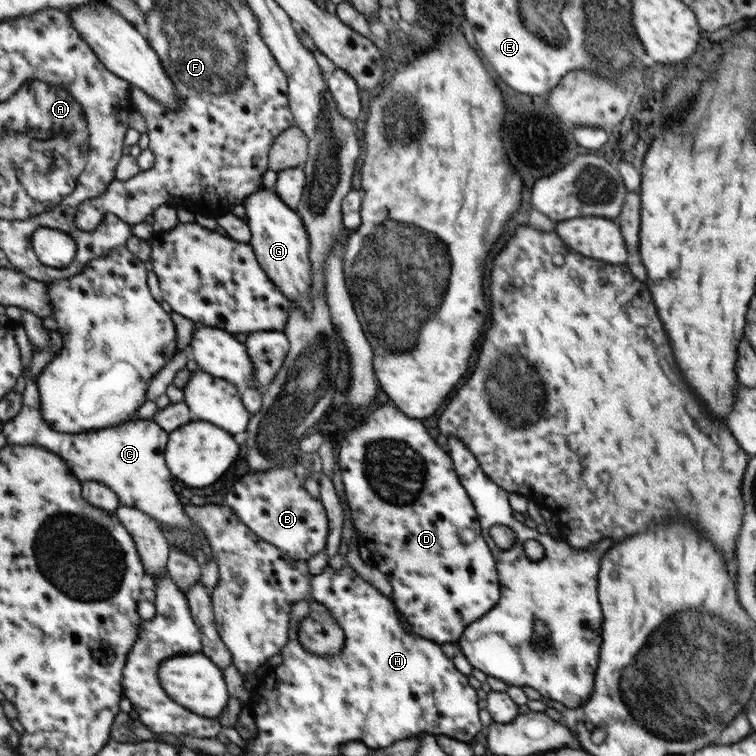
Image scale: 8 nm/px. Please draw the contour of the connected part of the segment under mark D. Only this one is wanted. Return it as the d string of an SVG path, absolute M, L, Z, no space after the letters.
M390 401L368 408L359 419L360 424L357 424L355 429L352 428L346 436L345 441L337 446L337 460L340 464L345 498L351 509L351 518L356 528L355 532L357 532L361 544L366 546L371 553L373 565L382 574L386 575L388 582L392 585L393 603L397 610L401 612L401 616L410 624L411 630L422 638L433 640L439 645L446 644L446 642L456 643L466 630L466 627L475 620L482 618L482 615L486 614L489 610L492 610L498 604L498 598L500 598L497 560L494 560L487 542L481 535L481 522L479 521L473 502L470 500L466 489L462 486L454 470L453 460L450 458L449 453L444 451L436 443L436 440L430 437L430 434L426 432L426 428L418 422L418 419L406 416Z

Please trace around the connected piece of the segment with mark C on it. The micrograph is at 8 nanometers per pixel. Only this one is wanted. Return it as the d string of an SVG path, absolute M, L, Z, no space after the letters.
M26 382L22 392L22 408L16 418L4 424L4 437L8 444L42 447L61 456L75 476L83 484L95 480L111 488L121 505L131 506L145 512L154 520L168 526L176 526L194 534L201 544L207 543L203 529L186 514L172 484L175 476L165 463L164 448L168 445L169 433L150 419L135 419L118 426L94 428L78 434L58 432L40 418L39 390L35 382Z

